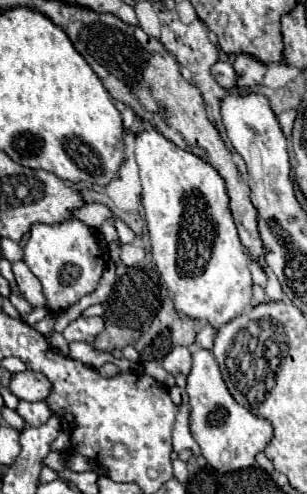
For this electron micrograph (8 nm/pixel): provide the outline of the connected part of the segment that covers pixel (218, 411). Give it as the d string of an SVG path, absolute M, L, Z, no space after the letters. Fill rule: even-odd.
M197 349L193 353L193 369L187 377L185 389L191 405L191 435L199 443L201 455L209 461L209 465L223 473L251 467L255 463L255 455L271 441L273 429L269 421L251 415L231 397L213 351Z

